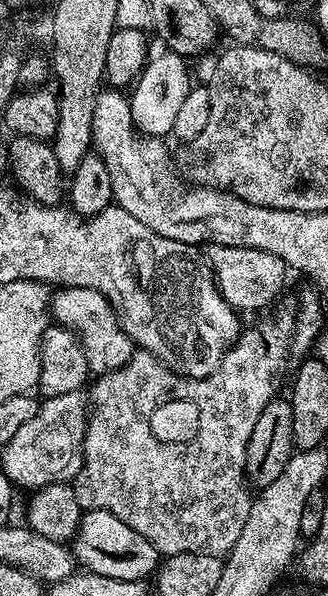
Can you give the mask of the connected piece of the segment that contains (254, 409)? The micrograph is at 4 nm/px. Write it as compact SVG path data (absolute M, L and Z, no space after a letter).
M292 309L269 318L262 324L261 330L246 329L244 333L234 342L219 368L211 372L207 378L185 378L182 374L176 374L147 351L138 349L131 356L123 368L111 370L107 374L100 375L93 387L87 390L87 421L85 424L85 459L81 470L75 479L77 499L82 511L106 510L111 516L119 516L123 524L135 528L139 536L151 540L158 555L168 556L170 554L215 554L218 556L228 555L230 548L239 540L239 532L243 532L243 523L247 520L247 512L251 512L253 498L249 494L250 487L247 485L245 465L247 464L247 444L251 440L251 432L255 429L255 423L259 421L259 412L267 408L267 404L278 393L277 376L285 366L285 357L291 354L291 335L293 332L293 319L295 317Z

